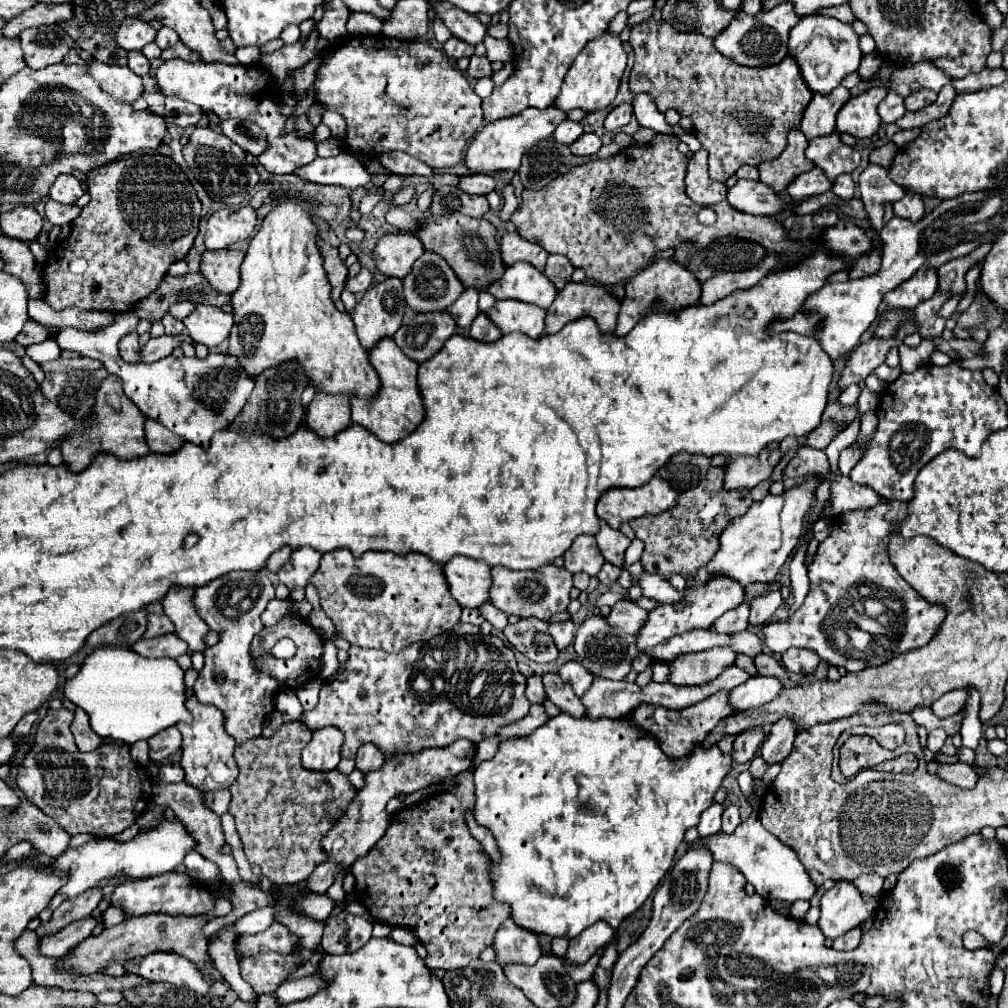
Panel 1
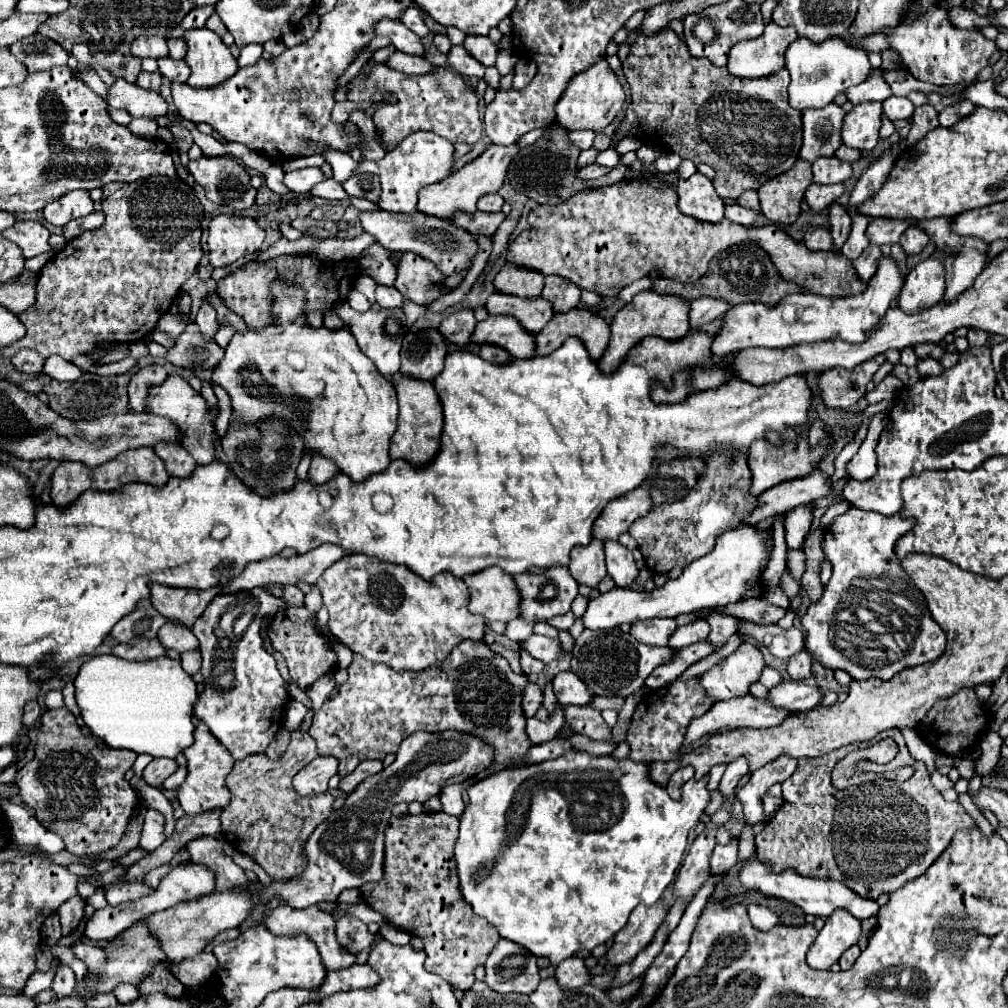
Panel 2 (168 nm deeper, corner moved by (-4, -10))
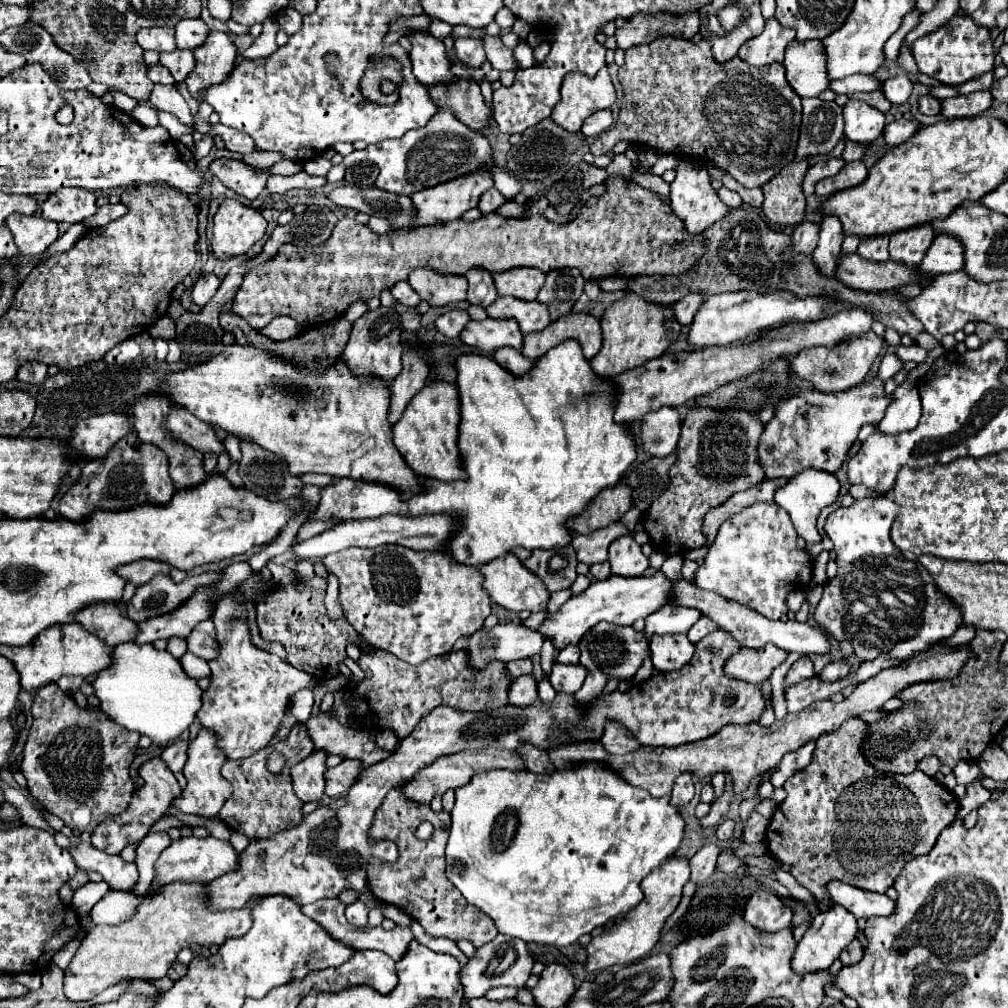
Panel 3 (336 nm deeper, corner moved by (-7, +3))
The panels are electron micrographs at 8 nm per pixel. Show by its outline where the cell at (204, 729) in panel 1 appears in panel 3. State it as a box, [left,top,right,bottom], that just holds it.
[172,727,232,815]

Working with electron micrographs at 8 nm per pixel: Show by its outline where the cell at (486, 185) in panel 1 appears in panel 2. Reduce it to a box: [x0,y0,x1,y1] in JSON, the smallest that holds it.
[477,194,505,212]

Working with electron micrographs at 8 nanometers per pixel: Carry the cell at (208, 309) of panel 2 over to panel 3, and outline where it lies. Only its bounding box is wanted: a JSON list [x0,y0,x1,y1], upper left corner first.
[192,273,220,307]

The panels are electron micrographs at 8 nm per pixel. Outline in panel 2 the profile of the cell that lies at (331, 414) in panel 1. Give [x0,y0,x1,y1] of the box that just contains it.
[309,454,337,486]

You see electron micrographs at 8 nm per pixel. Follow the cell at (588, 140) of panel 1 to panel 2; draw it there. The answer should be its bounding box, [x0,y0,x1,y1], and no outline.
[579,164,609,180]

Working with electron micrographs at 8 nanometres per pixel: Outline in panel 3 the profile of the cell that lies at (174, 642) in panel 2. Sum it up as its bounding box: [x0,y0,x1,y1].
[188,621,216,661]

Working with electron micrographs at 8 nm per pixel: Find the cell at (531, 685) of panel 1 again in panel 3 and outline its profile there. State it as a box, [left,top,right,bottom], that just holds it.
[510,675,538,707]

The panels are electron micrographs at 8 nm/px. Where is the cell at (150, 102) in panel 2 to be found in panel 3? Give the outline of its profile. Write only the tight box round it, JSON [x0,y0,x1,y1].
[150,83,194,127]

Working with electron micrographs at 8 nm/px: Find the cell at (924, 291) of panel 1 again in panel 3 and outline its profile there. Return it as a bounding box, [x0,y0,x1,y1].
[918,237,962,277]

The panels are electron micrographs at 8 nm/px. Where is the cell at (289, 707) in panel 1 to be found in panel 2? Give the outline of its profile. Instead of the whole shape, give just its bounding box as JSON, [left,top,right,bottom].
[306,674,335,710]

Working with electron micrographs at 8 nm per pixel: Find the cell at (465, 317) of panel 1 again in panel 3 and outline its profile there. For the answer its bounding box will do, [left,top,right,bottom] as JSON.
[436,309,470,339]

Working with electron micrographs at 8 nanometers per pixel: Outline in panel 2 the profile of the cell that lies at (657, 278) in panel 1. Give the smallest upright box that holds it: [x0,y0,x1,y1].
[599,290,689,374]

